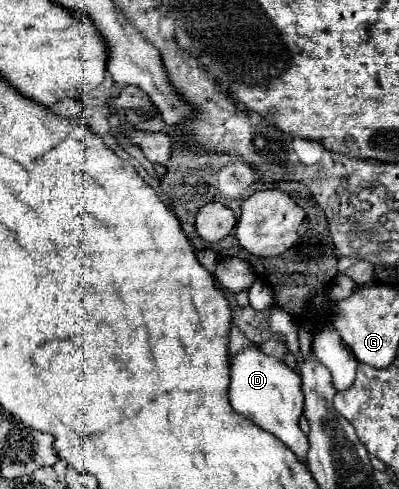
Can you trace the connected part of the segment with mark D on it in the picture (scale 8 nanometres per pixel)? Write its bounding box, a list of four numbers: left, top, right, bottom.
[229,344,307,460]

